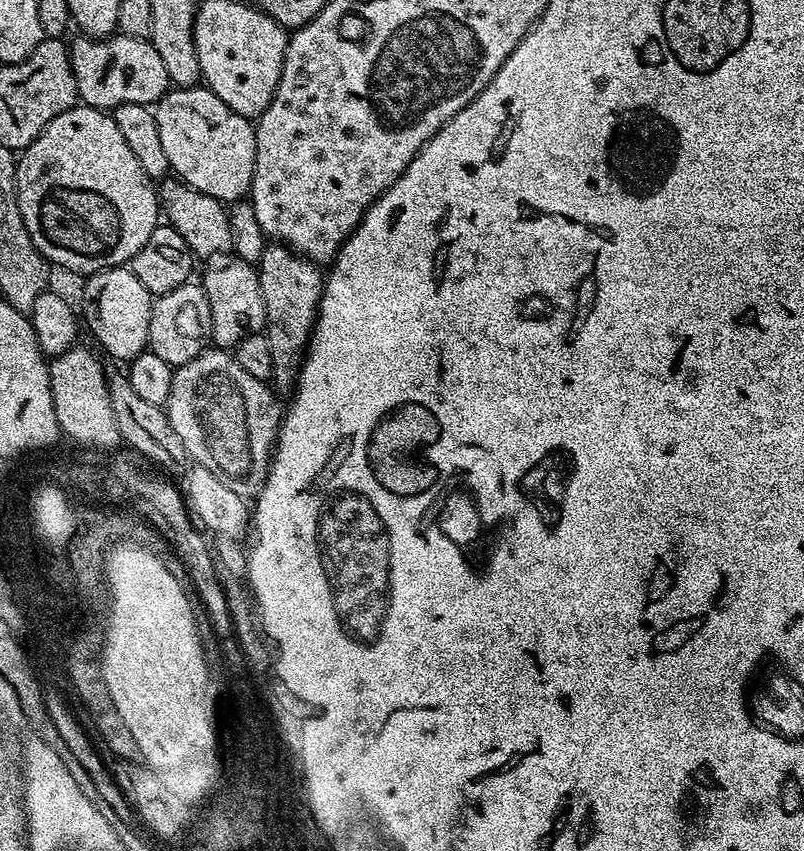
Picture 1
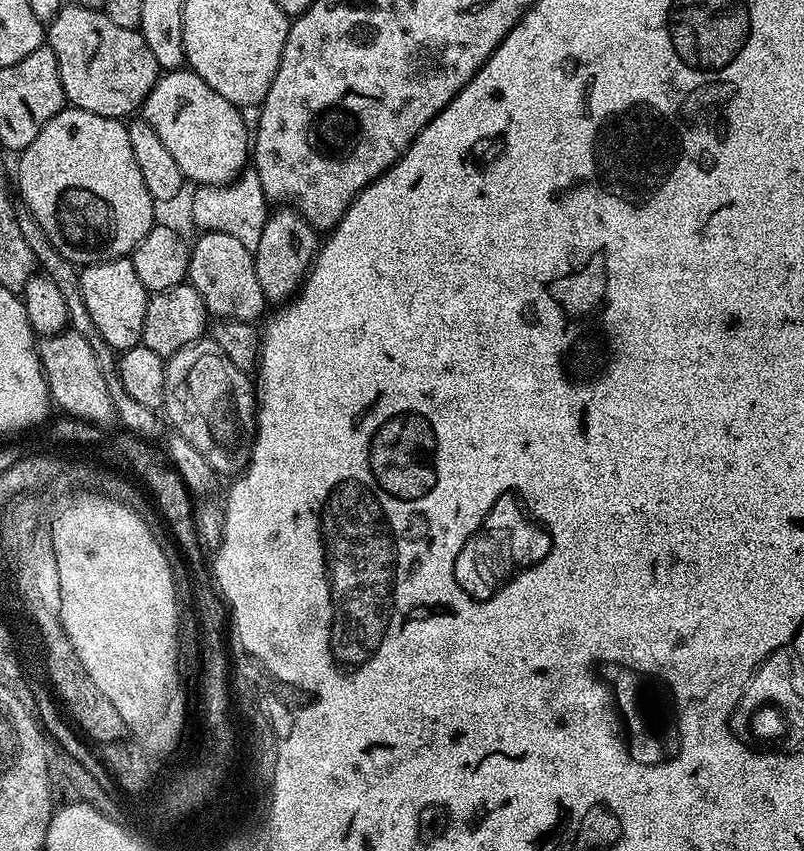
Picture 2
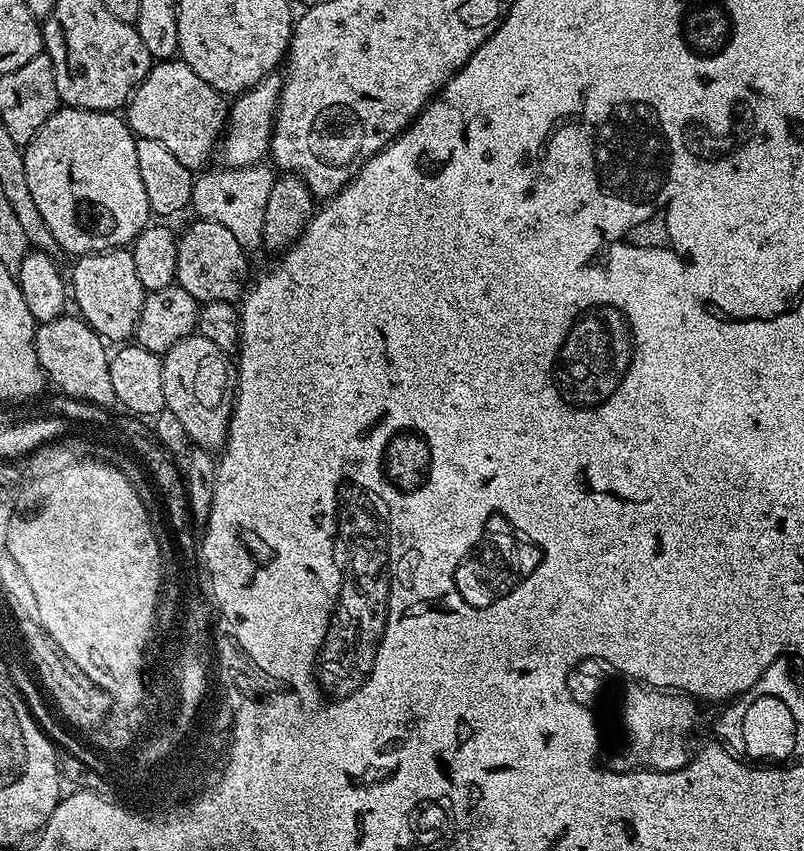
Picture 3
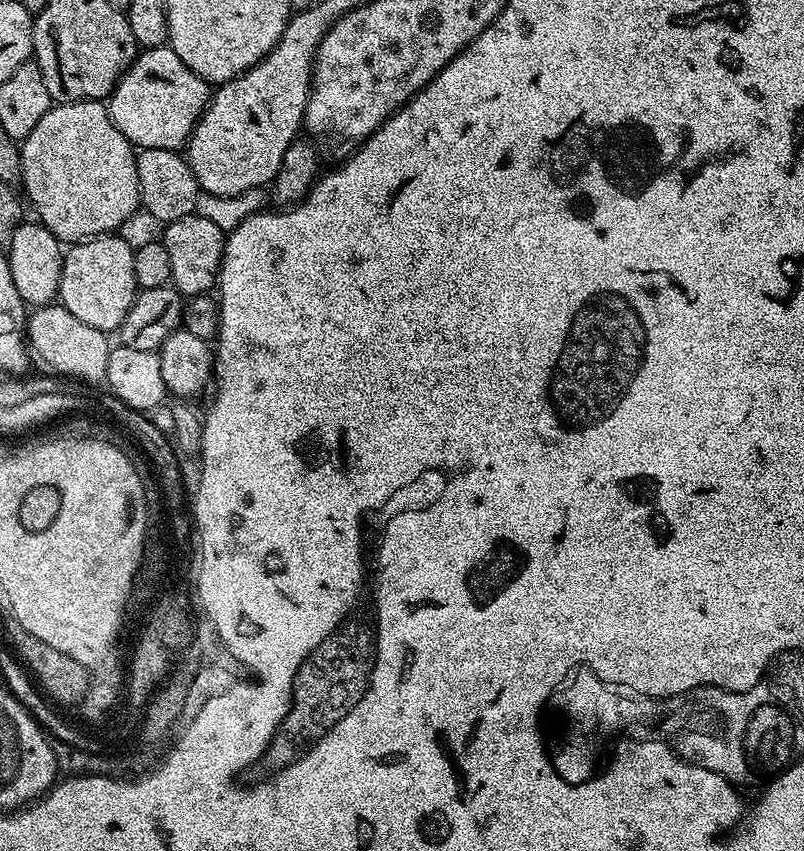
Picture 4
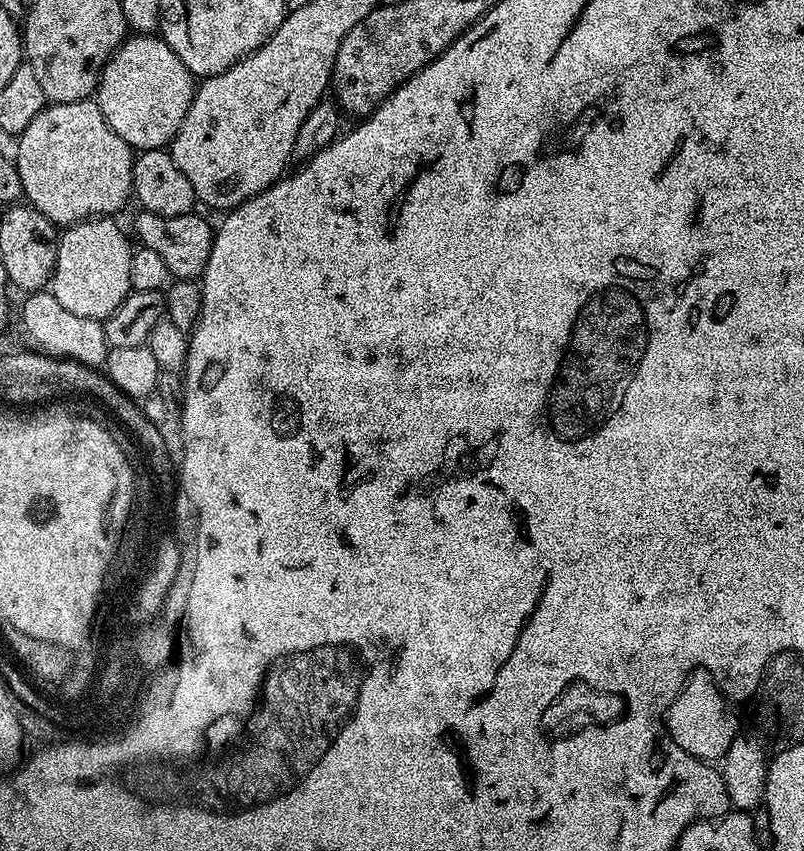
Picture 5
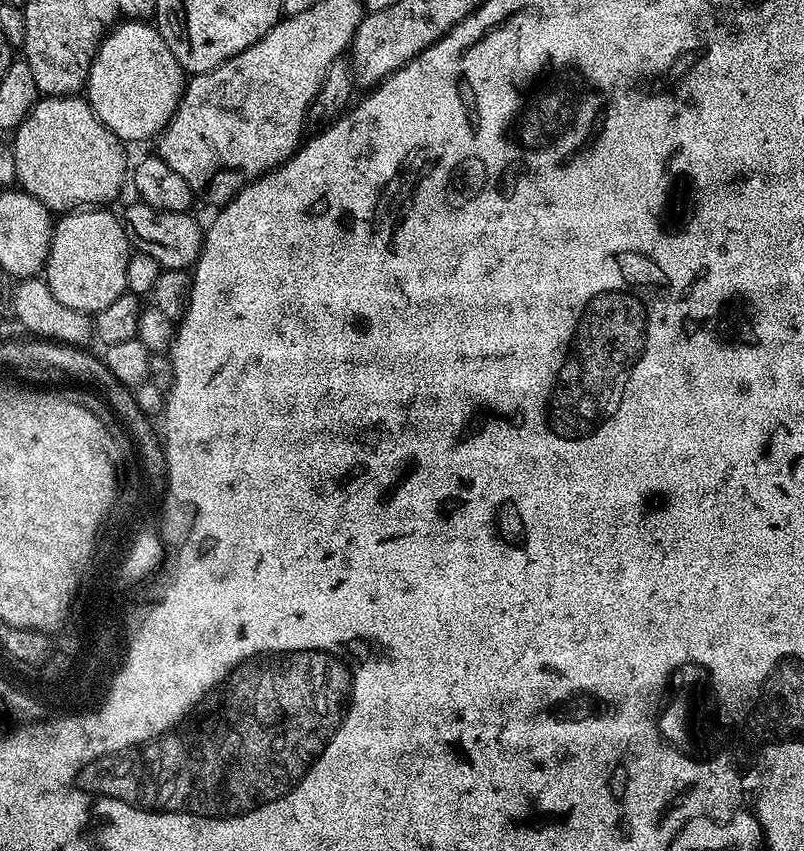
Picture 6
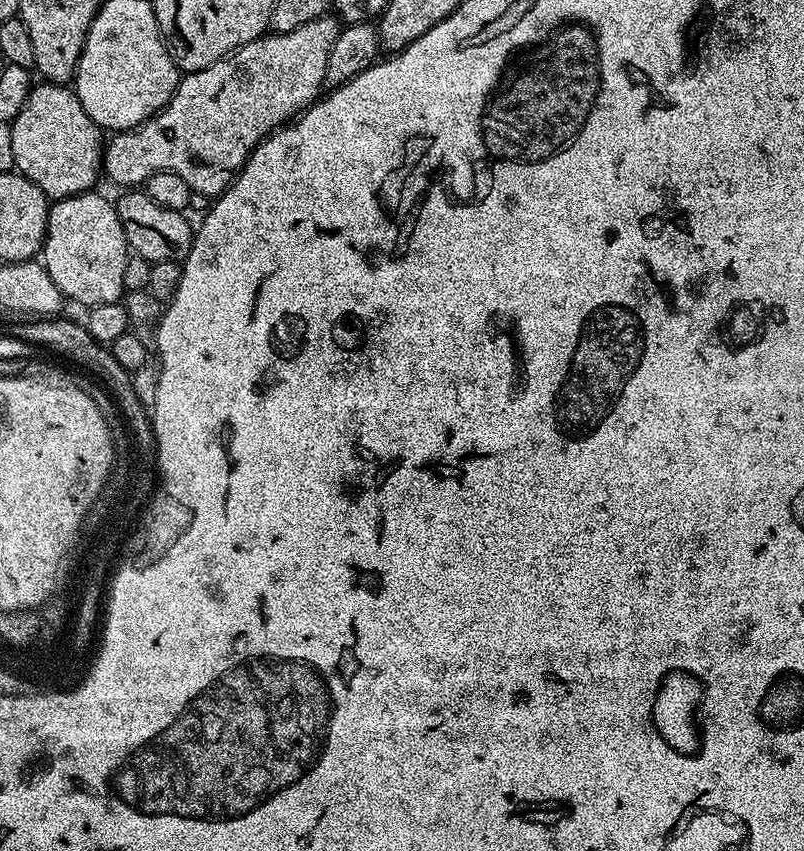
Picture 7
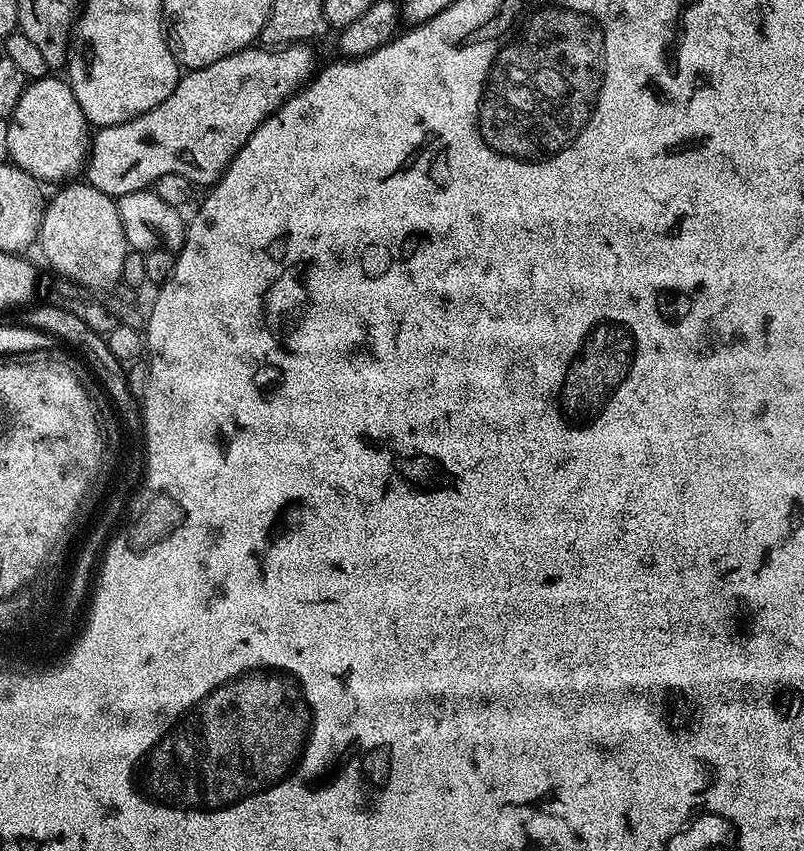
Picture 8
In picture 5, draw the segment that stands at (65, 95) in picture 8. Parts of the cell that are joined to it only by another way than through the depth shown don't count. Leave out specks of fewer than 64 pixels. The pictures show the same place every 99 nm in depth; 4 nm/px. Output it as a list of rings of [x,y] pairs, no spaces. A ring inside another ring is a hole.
[[[95,99],[79,100],[78,102],[66,102],[65,104],[49,103],[38,114],[38,118],[34,118],[34,122],[30,122],[30,126],[26,126],[26,130],[21,132],[16,144],[16,156],[14,155],[14,163],[18,174],[20,175],[20,191],[23,199],[31,204],[33,208],[37,208],[42,214],[46,214],[49,222],[57,226],[71,226],[79,221],[89,218],[108,218],[123,206],[132,196],[132,166],[134,163],[134,150],[122,139],[118,134],[114,134],[114,130],[106,122],[106,118],[102,114],[99,104]]]

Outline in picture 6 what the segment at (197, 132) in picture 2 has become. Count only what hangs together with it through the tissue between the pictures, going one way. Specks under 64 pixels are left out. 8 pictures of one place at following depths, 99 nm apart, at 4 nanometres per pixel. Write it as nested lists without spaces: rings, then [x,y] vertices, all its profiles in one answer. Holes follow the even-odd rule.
[[[133,19],[124,23],[128,24],[117,23],[100,43],[88,71],[86,99],[94,114],[120,141],[151,141],[159,137],[178,110],[186,73],[156,27]]]

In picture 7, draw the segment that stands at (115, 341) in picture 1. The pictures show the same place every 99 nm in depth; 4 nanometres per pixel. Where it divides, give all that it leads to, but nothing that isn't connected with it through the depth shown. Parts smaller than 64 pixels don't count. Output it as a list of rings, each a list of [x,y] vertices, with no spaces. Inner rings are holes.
[[[96,190],[79,192],[76,196],[55,201],[48,209],[48,233],[44,235],[42,249],[42,263],[50,278],[54,278],[54,286],[58,286],[60,293],[69,301],[77,300],[78,303],[84,304],[83,306],[115,304],[126,292],[124,279],[126,262],[130,255],[128,239],[122,230],[115,203],[98,193]]]

